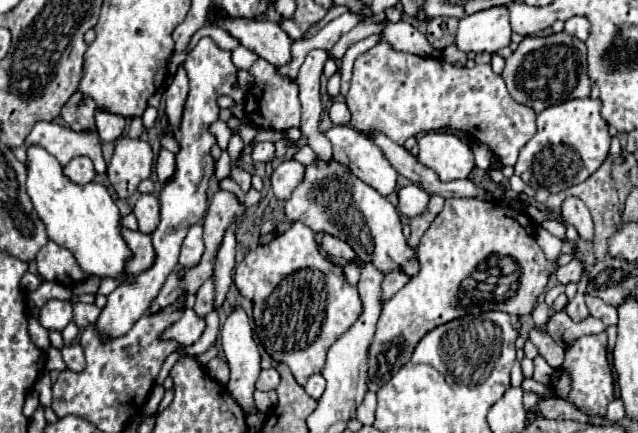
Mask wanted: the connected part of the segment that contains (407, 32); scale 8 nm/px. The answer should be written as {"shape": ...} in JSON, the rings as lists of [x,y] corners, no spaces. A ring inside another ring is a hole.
{"shape":[[[397,22],[385,24],[385,30],[381,32],[383,42],[389,42],[393,48],[401,50],[401,52],[409,52],[409,54],[417,54],[417,56],[435,56],[441,58],[441,50],[431,48],[431,44],[427,42],[425,34],[421,34],[415,26],[407,24],[407,22]]]}

